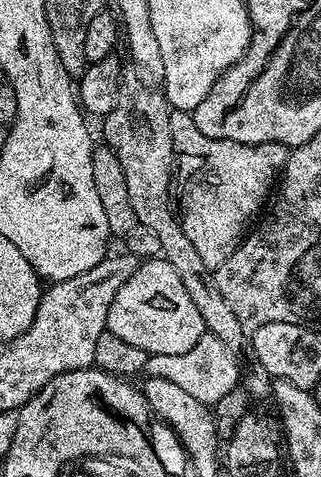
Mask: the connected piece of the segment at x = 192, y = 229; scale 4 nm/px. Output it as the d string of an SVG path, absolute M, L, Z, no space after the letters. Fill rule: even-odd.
M172 110L170 132L173 145L188 144L181 152L179 149L174 158L176 165L174 178L178 183L179 190L181 186L180 198L178 190L180 227L182 232L186 232L190 244L194 244L194 248L201 254L206 268L215 272L222 264L226 264L226 260L230 260L232 253L240 247L241 241L249 229L248 221L259 212L260 205L264 201L266 201L265 203L269 201L278 179L284 173L284 166L288 162L290 150L289 147L277 142L241 147L237 142L230 140L207 138L202 136L202 132L198 132L198 124L194 124L191 113L186 110Z

